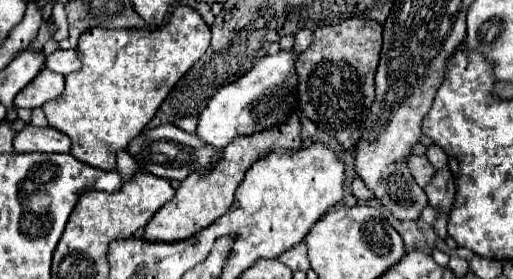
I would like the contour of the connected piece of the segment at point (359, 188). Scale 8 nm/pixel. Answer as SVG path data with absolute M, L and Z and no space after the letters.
M359 177L355 178L352 182L352 192L354 193L354 196L360 200L368 200L375 197L372 191Z

